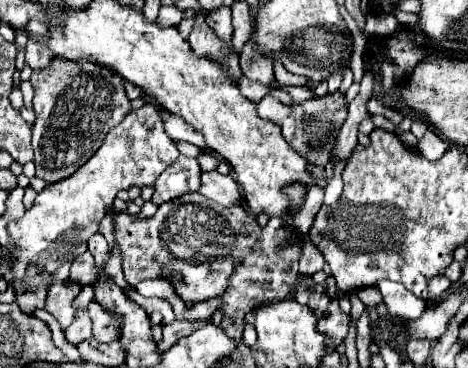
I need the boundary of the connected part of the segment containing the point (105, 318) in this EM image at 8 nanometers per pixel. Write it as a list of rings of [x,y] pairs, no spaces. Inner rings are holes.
[[[95,301],[89,303],[89,315],[91,315],[91,321],[93,321],[93,337],[97,341],[103,341],[103,343],[111,343],[119,337],[119,323],[103,311],[103,307]]]

